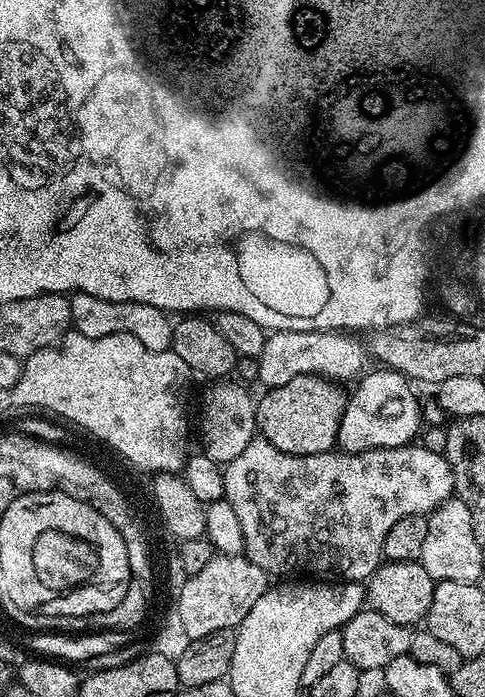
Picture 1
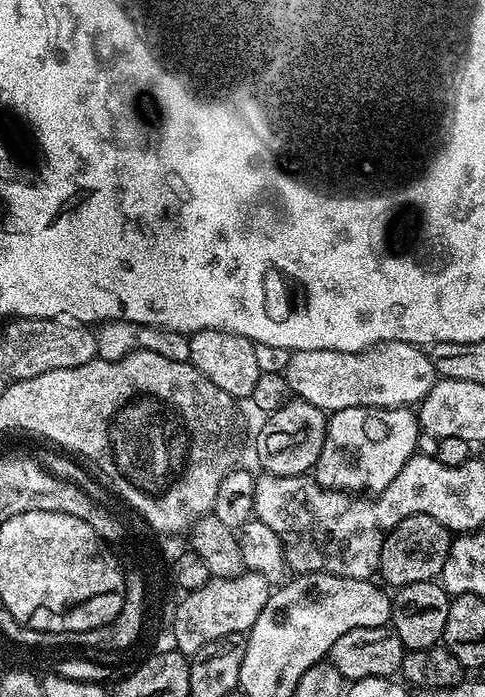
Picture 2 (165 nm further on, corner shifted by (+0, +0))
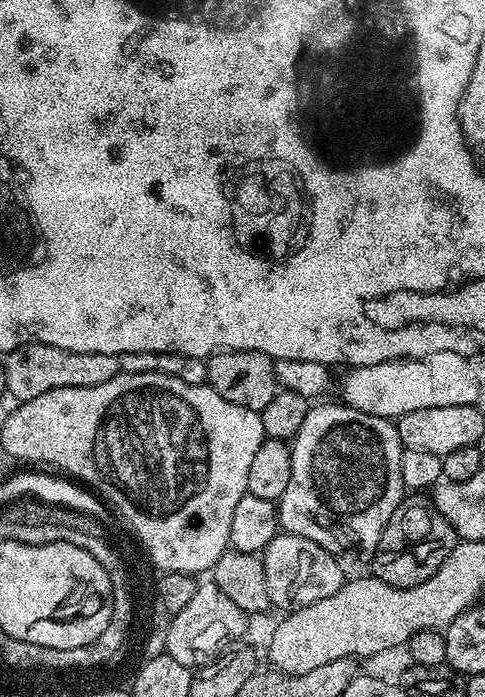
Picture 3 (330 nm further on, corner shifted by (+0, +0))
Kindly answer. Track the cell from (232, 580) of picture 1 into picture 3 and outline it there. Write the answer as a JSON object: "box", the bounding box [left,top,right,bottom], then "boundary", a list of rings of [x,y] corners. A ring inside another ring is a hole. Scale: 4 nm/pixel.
{"box":[162,582,249,669],"boundary":[[[211,582],[201,583],[194,590],[194,598],[178,614],[168,621],[168,633],[162,640],[163,651],[174,662],[182,662],[182,666],[195,669],[197,666],[208,663],[214,654],[239,641],[240,636],[248,628],[249,617],[218,586]]]}

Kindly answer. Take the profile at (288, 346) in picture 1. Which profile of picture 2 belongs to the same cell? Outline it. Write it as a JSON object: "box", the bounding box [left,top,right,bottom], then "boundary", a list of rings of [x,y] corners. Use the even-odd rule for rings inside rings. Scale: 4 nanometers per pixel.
{"box":[283,340,437,414],"boundary":[[[390,340],[362,352],[302,350],[293,352],[283,372],[292,387],[292,396],[318,406],[326,414],[347,408],[406,408],[419,405],[437,382],[436,368],[423,347]]]}

